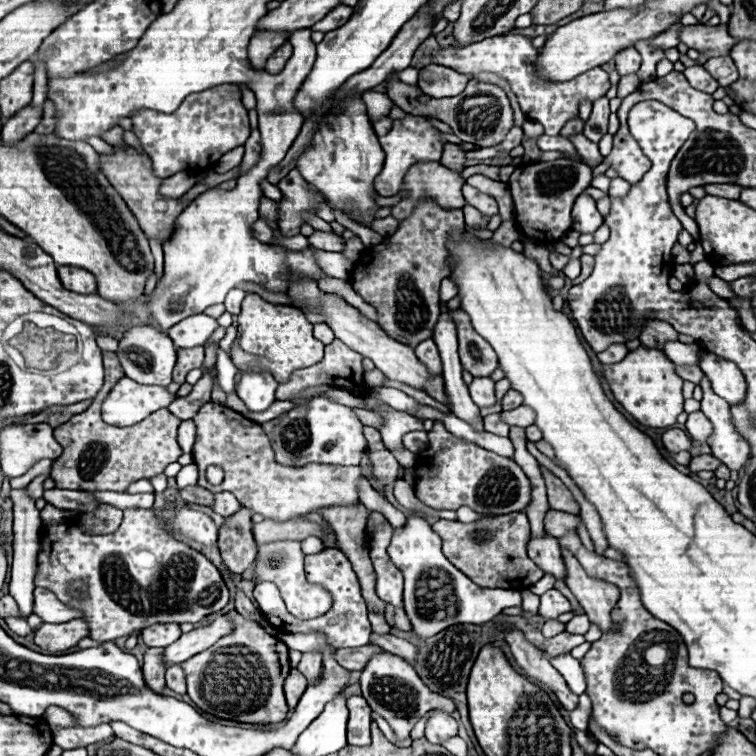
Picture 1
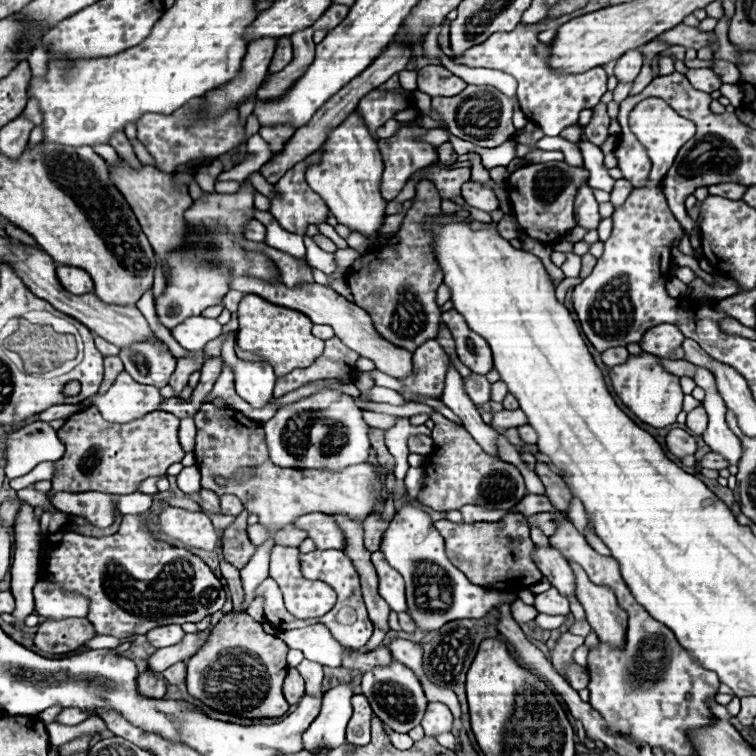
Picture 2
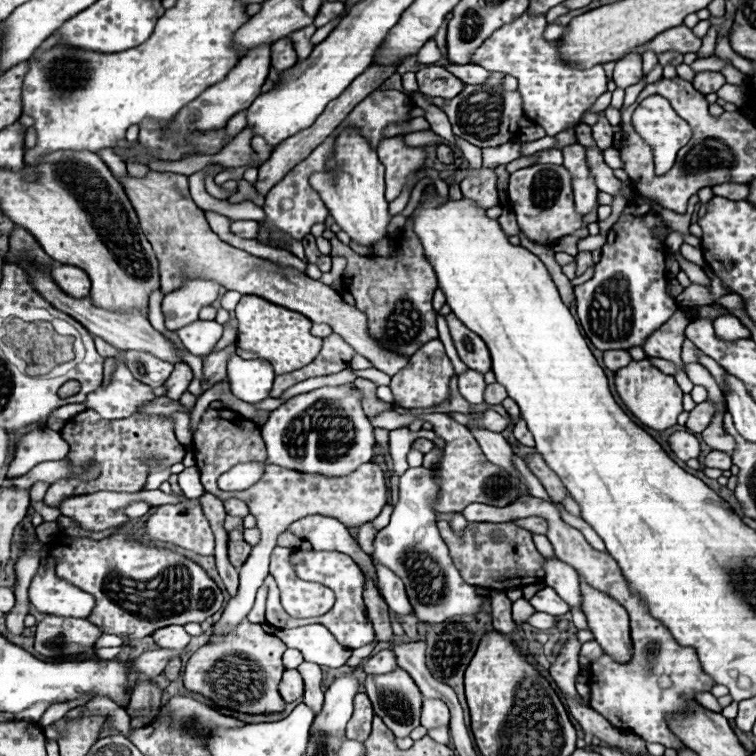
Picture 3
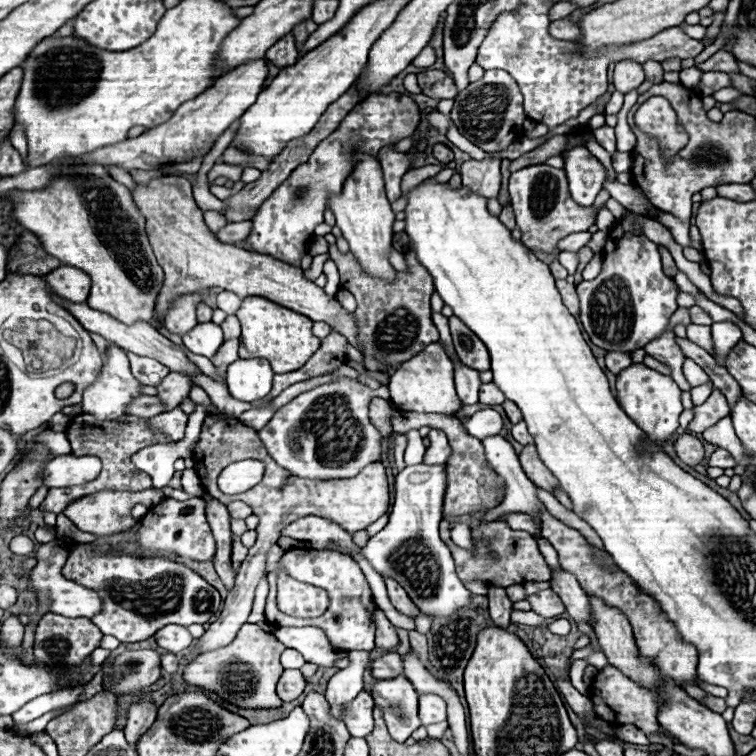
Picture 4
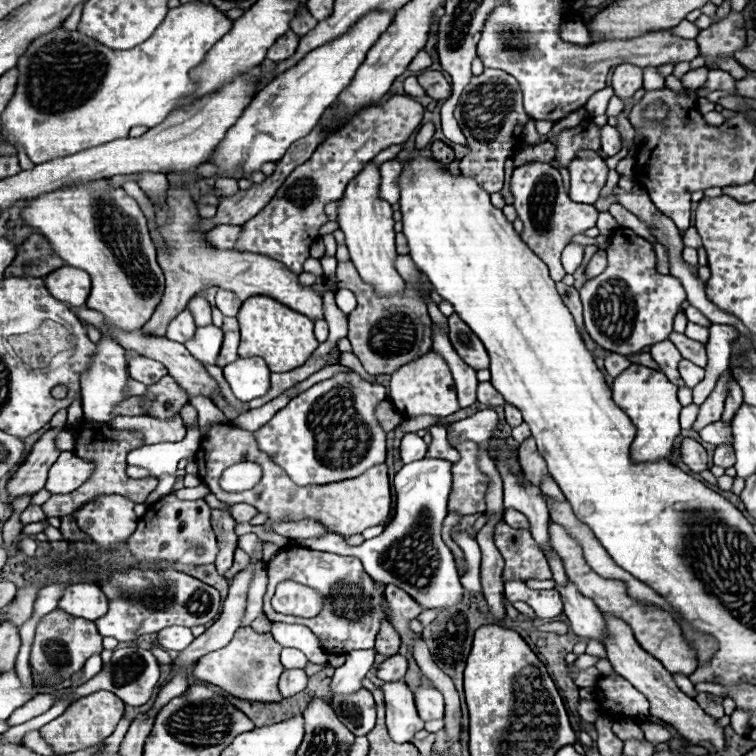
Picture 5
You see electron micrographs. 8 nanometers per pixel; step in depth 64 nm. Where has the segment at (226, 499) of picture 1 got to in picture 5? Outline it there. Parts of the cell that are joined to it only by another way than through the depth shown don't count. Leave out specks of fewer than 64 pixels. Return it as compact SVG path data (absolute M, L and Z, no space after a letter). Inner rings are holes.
M240 502L240 504L232 506L232 518L236 522L250 522L256 514L258 514L258 510L254 506L250 506L250 504L242 504Z

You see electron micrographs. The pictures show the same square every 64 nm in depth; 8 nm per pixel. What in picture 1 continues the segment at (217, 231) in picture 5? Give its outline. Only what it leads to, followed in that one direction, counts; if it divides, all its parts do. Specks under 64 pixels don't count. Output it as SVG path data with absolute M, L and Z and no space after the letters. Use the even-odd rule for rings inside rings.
M256 220L252 226L252 236L260 242L272 242L272 230L268 228L268 224L264 220Z

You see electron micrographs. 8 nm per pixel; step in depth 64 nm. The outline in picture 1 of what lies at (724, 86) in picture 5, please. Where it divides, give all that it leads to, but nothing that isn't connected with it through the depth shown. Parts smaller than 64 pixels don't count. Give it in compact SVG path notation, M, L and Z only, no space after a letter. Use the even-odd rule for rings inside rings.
M692 66L692 68L686 68L684 70L684 76L688 78L688 82L696 88L696 90L702 90L706 94L712 94L716 88L718 88L718 82L710 76L708 70L704 70L702 66Z

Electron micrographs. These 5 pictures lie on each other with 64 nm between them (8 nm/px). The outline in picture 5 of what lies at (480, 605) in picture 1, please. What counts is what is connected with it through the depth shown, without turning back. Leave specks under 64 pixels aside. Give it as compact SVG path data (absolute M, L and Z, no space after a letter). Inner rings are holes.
M422 458L404 464L394 476L396 506L390 524L376 538L364 540L360 546L348 546L338 534L324 534L320 538L298 538L298 546L312 550L326 550L334 554L358 556L364 570L382 584L394 584L414 596L422 608L448 608L462 600L462 584L456 572L454 556L440 538L442 522L448 514L448 494L452 488L452 463L438 458Z

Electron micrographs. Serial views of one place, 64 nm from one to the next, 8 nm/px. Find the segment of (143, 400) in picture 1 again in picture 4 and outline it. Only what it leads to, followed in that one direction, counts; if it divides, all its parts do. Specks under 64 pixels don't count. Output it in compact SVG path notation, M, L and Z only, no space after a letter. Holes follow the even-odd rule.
M108 344L106 354L104 354L104 366L100 368L96 380L84 390L82 410L86 414L96 416L98 420L118 420L118 418L124 416L126 404L130 404L136 396L140 396L140 390L138 388L140 388L140 384L130 374L126 352L122 352L122 348L118 348L114 344Z

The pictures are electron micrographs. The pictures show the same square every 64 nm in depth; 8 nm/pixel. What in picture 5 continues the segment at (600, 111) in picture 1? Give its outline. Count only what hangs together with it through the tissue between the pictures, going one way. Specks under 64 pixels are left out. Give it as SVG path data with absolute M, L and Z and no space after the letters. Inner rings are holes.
M604 126L602 128L602 150L606 156L614 156L622 150L622 140L620 140L620 134L614 126Z

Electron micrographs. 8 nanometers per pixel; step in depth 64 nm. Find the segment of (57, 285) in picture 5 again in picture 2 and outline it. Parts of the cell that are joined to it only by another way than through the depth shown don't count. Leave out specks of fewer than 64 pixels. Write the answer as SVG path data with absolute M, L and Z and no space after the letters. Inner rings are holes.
M58 266L56 268L56 276L60 280L60 284L64 286L64 290L82 296L92 292L94 282L90 280L90 276L86 272L82 272L82 268L74 268L74 266Z

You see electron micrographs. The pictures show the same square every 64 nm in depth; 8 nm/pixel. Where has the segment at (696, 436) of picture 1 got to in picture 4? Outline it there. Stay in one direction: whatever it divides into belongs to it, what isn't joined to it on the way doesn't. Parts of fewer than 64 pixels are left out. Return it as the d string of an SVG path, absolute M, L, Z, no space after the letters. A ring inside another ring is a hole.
M714 390L704 404L700 404L700 406L694 408L694 420L690 422L688 430L690 432L702 432L708 426L716 424L724 416L728 416L726 398L724 398L724 394L720 390Z

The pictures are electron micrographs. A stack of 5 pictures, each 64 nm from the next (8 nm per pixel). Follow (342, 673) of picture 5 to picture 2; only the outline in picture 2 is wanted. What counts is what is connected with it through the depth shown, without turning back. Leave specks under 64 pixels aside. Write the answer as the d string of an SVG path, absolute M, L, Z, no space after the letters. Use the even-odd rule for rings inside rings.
M340 682L338 686L330 688L324 694L322 710L310 728L304 732L304 750L318 752L318 750L334 750L346 742L344 730L352 716L350 698L354 696L348 682Z

